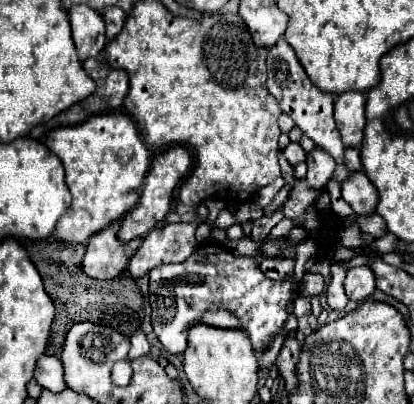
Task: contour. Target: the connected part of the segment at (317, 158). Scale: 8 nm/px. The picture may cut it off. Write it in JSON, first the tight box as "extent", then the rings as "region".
{"extent":[306,147,336,189],"region":[[[316,147],[314,151],[306,153],[306,165],[308,165],[308,173],[306,173],[308,185],[314,189],[322,189],[326,181],[332,177],[336,161],[330,157],[330,153]]]}

